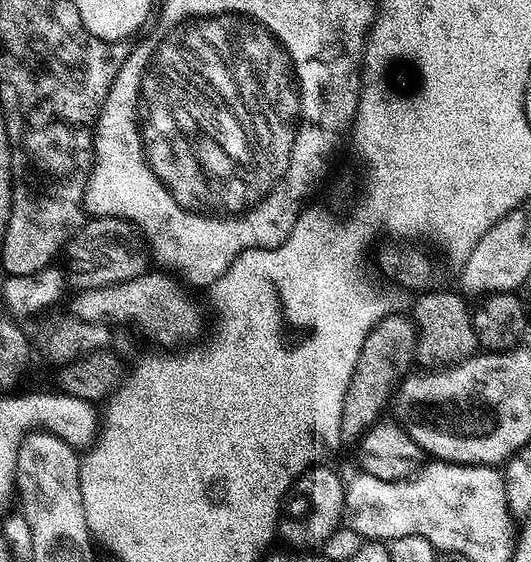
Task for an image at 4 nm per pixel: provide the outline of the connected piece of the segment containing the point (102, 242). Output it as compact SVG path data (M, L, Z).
M95 217L94 219L88 220L86 224L84 224L83 228L79 230L78 233L75 234L74 237L71 238L67 243L67 248L65 250L65 258L67 257L67 265L66 268L69 270L71 268L71 273L75 276L75 281L82 290L88 289L99 289L103 285L116 285L117 283L121 283L122 281L128 281L129 279L133 279L134 277L140 277L141 274L148 272L152 268L151 259L153 261L153 250L143 232L142 229L136 227L130 221L124 221L121 217Z

